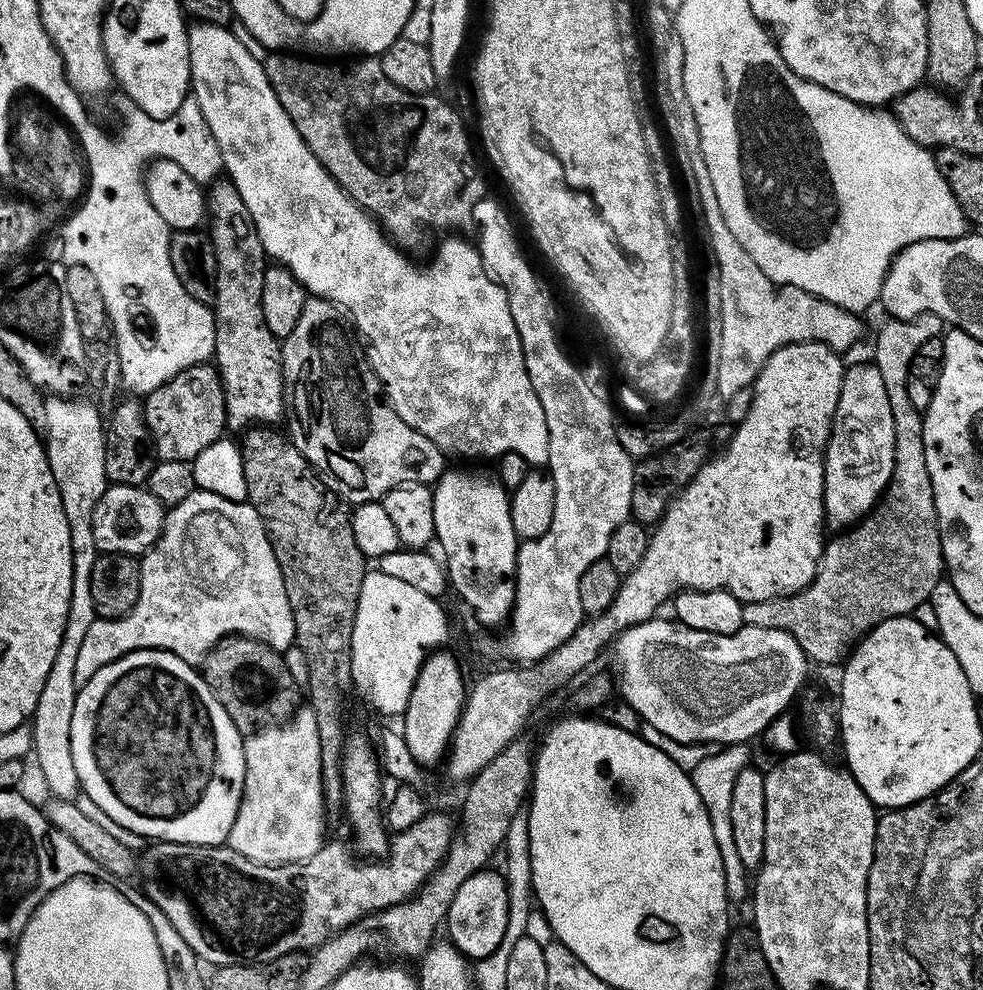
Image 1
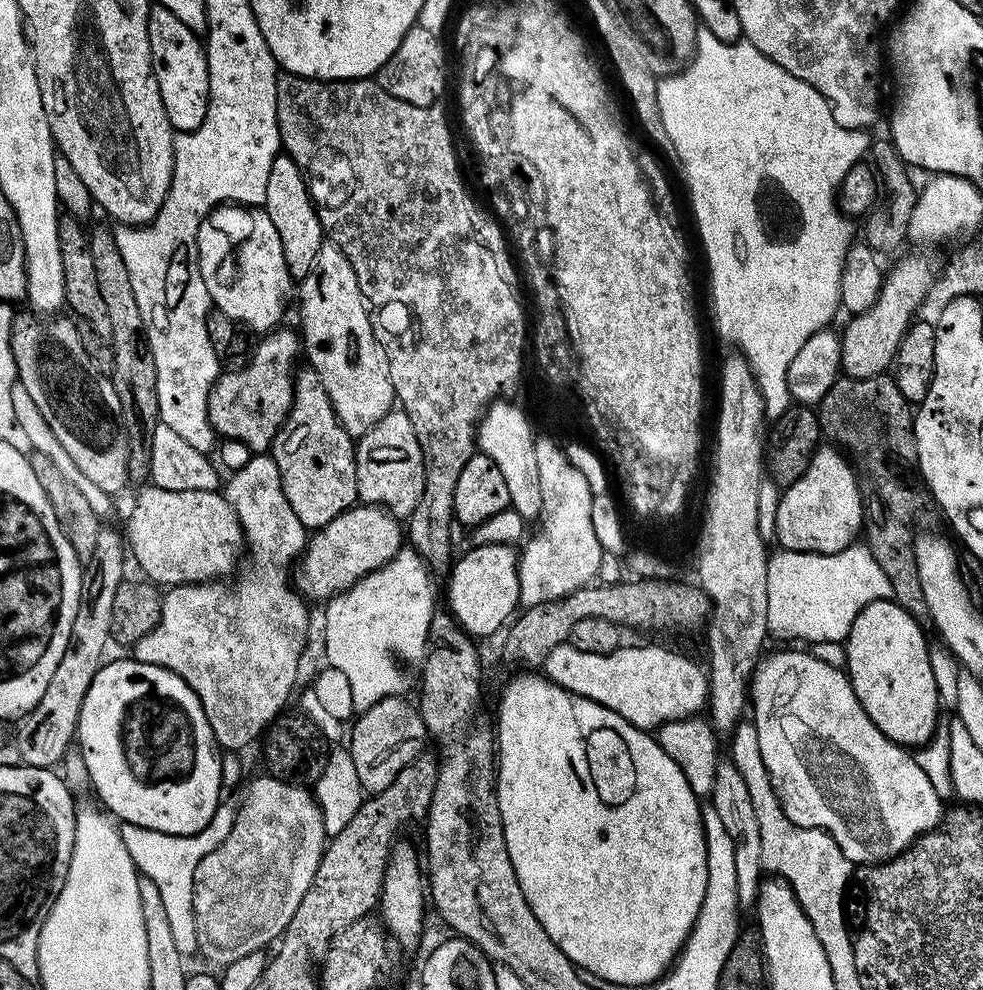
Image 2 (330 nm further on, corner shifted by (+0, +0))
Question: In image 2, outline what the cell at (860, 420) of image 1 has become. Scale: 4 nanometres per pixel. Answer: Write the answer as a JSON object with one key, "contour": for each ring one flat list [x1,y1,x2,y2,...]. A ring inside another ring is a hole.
{"contour":[[835,446,817,448,806,474,780,492,774,519,775,539,792,552,834,554,857,543,864,526,864,500,847,456]]}

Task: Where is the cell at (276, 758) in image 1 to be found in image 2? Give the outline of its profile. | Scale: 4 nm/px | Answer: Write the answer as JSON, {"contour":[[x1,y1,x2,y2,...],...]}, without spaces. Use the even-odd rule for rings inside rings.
{"contour":[[263,774,248,788,248,793,244,796,244,801,239,802,236,808,236,821,230,834,226,835,226,840,222,842,210,854,198,862,197,869,194,870,193,876,193,914,196,923,196,946,199,955,204,955,212,964,223,966,230,962,235,962,238,958,246,958,246,954,259,952,267,949,267,944,279,941,283,936,290,918,294,918,294,910,298,910,298,902,302,902,306,890,310,890,310,882,314,882,314,874,318,870,320,860,324,857,326,847,326,835,324,833,323,814,316,803,316,798,307,787,299,784,287,784,276,779,271,774]]}

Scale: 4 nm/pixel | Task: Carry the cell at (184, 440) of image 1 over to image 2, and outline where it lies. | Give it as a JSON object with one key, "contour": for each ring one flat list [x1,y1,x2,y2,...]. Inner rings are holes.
{"contour":[[277,326,271,332,263,333,264,340,252,349,252,357,246,366,221,371,217,376,214,386,210,390,208,399,208,413,210,414,210,426,215,430,217,437,226,440,240,440,254,454,264,454,271,449,272,439,278,434,278,430,286,422,290,414,290,406,294,398,294,382,298,371,296,359,302,356,302,340,297,329]]}

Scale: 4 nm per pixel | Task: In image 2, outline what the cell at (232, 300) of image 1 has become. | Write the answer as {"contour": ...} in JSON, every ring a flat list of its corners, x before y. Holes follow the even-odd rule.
{"contour":[[310,366,297,371,294,382,294,398,290,406,290,414,286,422,272,439,270,455,278,466,278,474,282,478,282,490,286,494,286,502,290,502,290,510,298,514,298,522,309,530,325,528,338,514,357,503,356,495,356,445,354,438,342,426,337,418,334,406,330,402,330,394,326,394,326,386,322,386,322,378]]}

